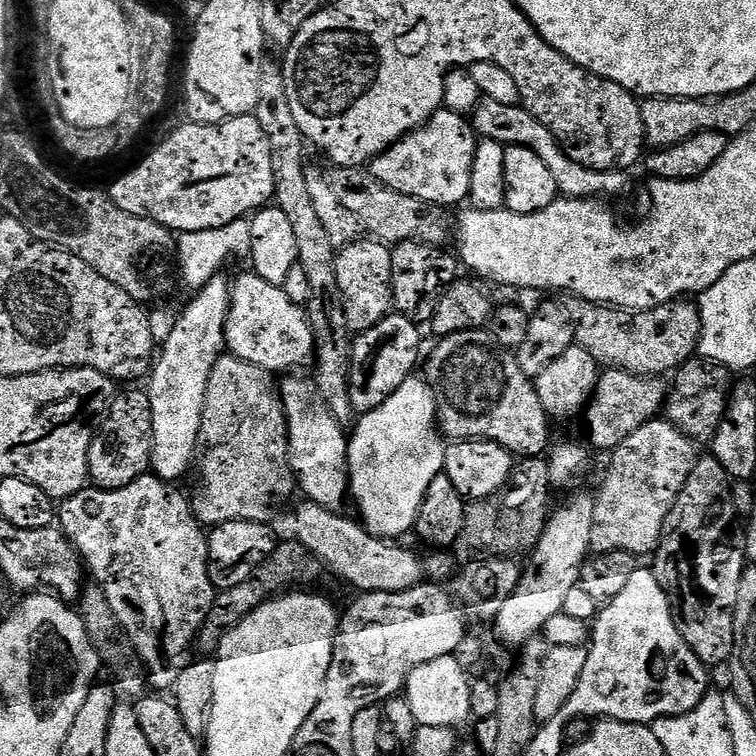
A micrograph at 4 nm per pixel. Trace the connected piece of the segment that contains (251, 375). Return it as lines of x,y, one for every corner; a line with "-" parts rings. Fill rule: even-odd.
231,354
221,355
220,361
214,366
210,374
210,382
206,386
206,398
204,399
204,409
202,410
202,426
200,427
200,444
202,451
198,456
198,468
200,464
200,493
191,497
192,510
196,514
197,520
204,526
215,526
226,522
258,522
268,524
280,512
280,507
292,496
292,491
297,491
296,476
290,466
288,457
288,423
284,417
284,405
280,402
277,385
272,384
273,377
266,370
254,366
245,360
239,360
237,356

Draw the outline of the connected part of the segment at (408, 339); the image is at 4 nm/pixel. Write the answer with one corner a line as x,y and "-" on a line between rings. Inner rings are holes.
389,314
353,339
352,365
348,368
348,390
350,402
357,413
366,414
375,408
382,408
395,392
400,391
403,384
408,383
408,377
417,371
416,359
419,358
420,352
416,347
420,344
420,332
421,329
406,317

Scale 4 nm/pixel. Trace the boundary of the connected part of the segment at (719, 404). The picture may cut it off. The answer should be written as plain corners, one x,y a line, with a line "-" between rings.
703,358
690,359
681,368
677,368
671,377
668,398
662,409
663,415
692,441
711,442
714,434
718,434
718,426
722,426
733,383
733,373
726,366
711,364

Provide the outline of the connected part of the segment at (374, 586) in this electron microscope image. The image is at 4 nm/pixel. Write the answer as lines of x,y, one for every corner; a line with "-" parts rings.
304,502
294,516
295,539
325,569
333,568
346,583
353,584
357,593
401,592
421,583
421,558
419,560
414,553
399,548
396,545
399,543
373,536
363,523
353,520
347,520
340,512
331,512
317,504

